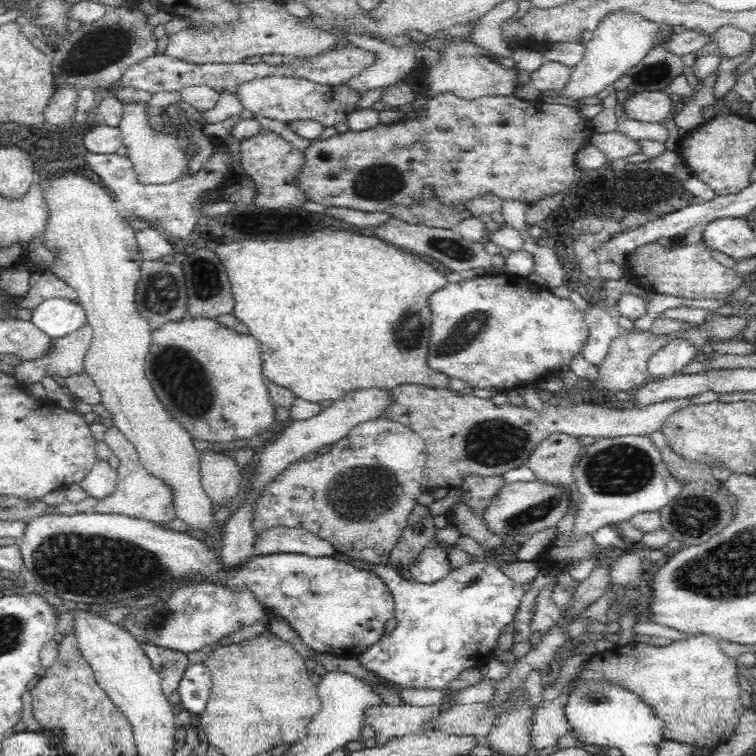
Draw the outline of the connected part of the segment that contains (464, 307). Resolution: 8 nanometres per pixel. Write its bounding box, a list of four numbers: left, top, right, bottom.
[427,272,588,390]

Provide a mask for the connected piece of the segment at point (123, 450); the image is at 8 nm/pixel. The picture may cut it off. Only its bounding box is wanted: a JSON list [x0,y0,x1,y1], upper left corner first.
[88,426,173,524]

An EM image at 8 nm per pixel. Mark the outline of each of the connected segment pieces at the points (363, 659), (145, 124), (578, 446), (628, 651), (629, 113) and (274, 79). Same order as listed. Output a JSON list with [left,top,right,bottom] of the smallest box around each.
[[338,532,526,688],[119,103,200,185],[527,434,586,481],[532,634,743,754],[622,91,671,123],[233,74,359,127]]

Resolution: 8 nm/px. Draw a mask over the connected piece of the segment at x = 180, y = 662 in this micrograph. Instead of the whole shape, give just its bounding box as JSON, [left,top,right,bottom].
[143,647,188,696]

